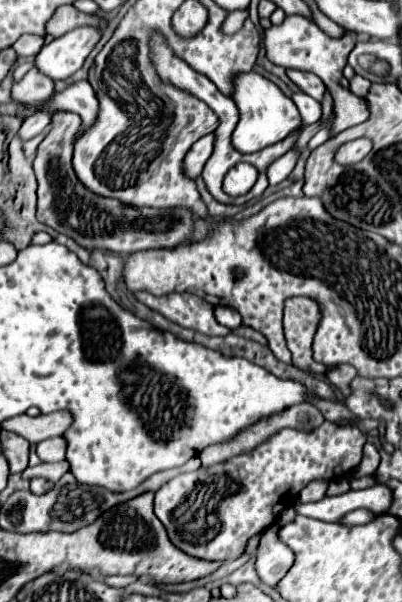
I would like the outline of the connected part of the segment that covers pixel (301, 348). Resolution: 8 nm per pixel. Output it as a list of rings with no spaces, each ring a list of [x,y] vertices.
[[[292,297],[285,301],[283,327],[288,349],[292,353],[292,363],[298,369],[324,373],[326,367],[312,359],[312,337],[318,325],[318,305],[308,297]]]

